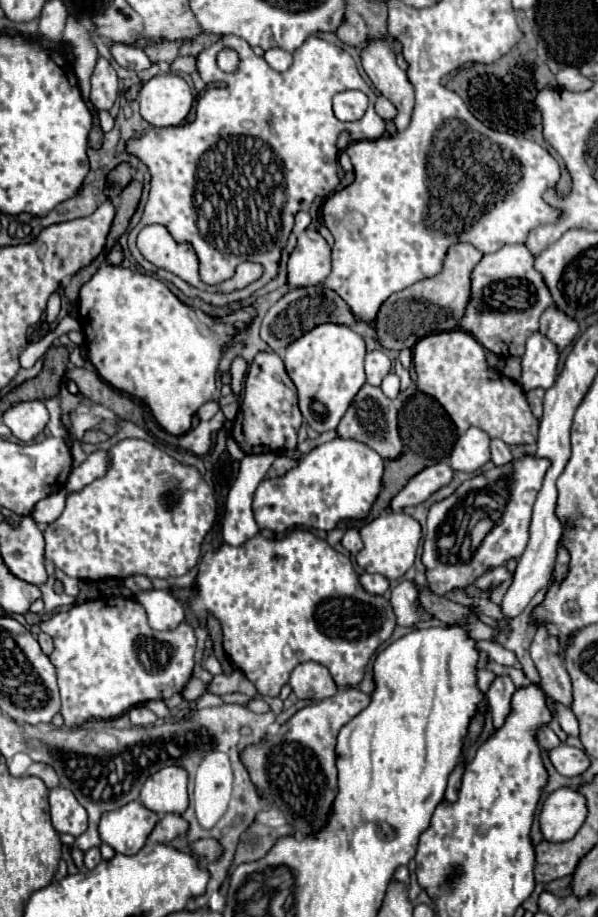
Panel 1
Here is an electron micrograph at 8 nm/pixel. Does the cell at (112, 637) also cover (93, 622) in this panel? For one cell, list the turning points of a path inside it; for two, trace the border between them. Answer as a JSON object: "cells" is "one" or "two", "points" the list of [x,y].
{"cells":"one","points":[[102,630]]}

